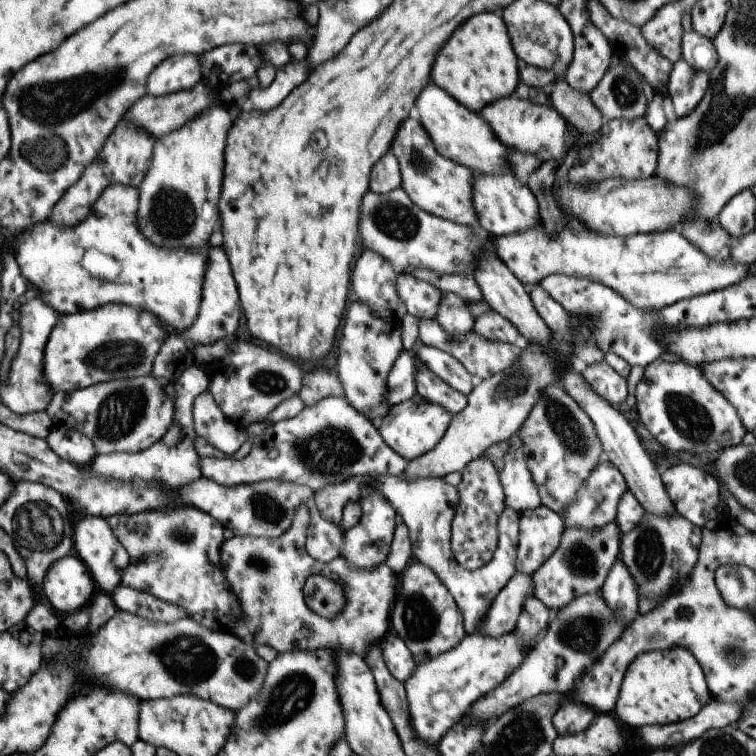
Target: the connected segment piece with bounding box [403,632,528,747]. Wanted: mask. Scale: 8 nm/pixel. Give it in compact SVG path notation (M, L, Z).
M513 632L497 638L479 633L466 634L457 646L416 664L403 686L411 728L417 740L435 747L477 699L498 687L523 662L527 651L527 644L523 644Z

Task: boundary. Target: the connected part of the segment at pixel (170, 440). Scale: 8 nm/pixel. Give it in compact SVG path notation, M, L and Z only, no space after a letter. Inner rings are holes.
M195 364L181 371L181 376L174 380L175 400L173 403L173 422L167 428L167 432L147 450L141 450L135 454L126 452L110 452L109 454L95 455L86 467L91 474L103 476L107 480L121 480L121 482L157 482L161 488L167 490L179 490L183 486L189 486L197 478L201 478L199 468L200 456L193 450L193 440L196 434L192 421L193 399L208 388L206 370L198 368Z

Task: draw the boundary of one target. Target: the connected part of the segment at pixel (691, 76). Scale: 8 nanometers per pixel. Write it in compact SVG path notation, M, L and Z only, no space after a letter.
M683 59L672 63L665 95L671 100L676 118L687 116L707 90L707 72L691 68Z

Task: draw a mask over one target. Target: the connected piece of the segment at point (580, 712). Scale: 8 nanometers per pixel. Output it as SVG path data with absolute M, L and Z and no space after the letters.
M565 701L552 716L552 725L559 736L567 736L583 732L596 716L596 713L579 704L579 702Z

